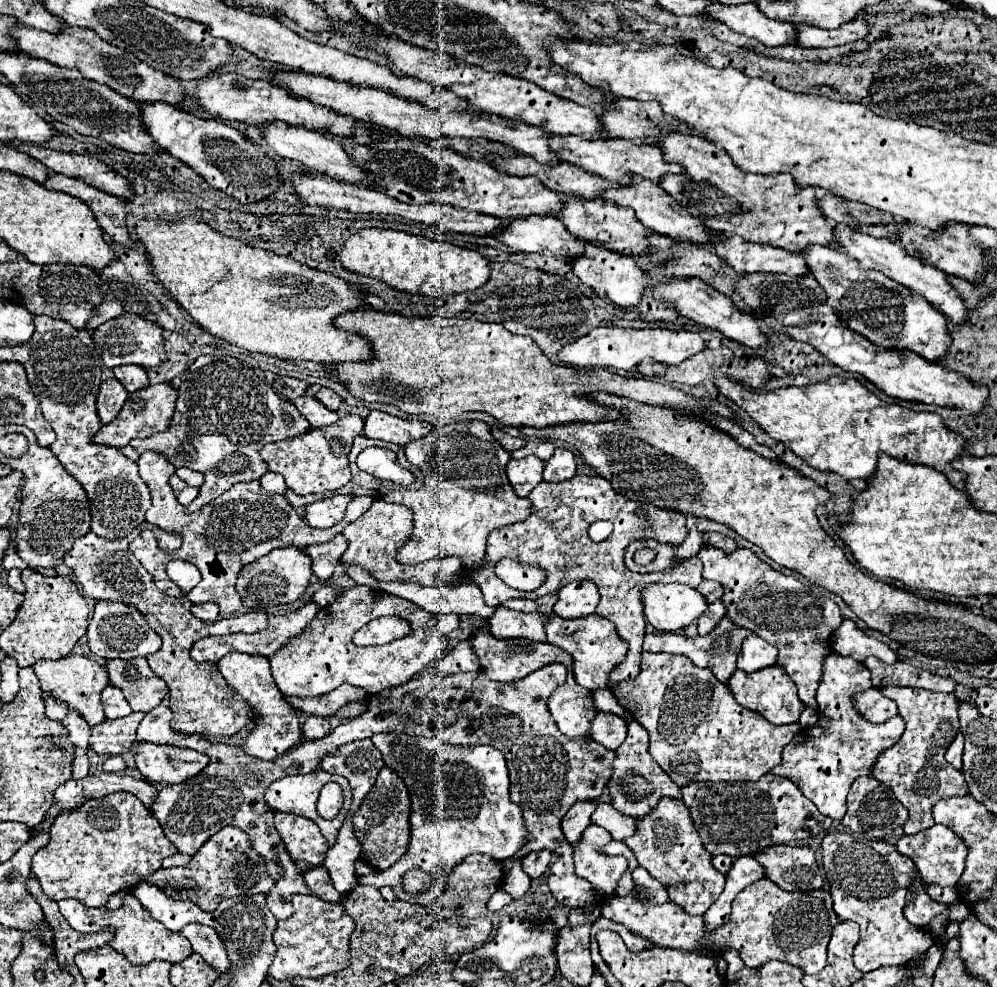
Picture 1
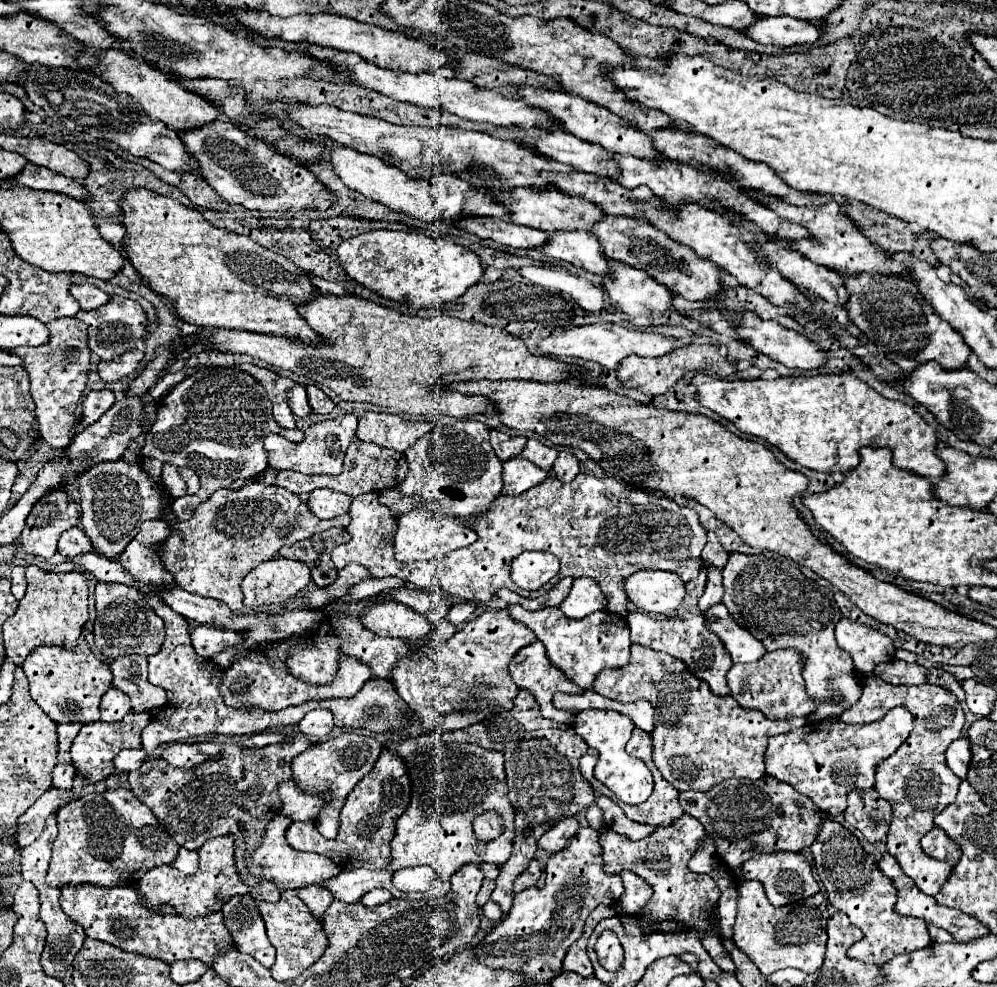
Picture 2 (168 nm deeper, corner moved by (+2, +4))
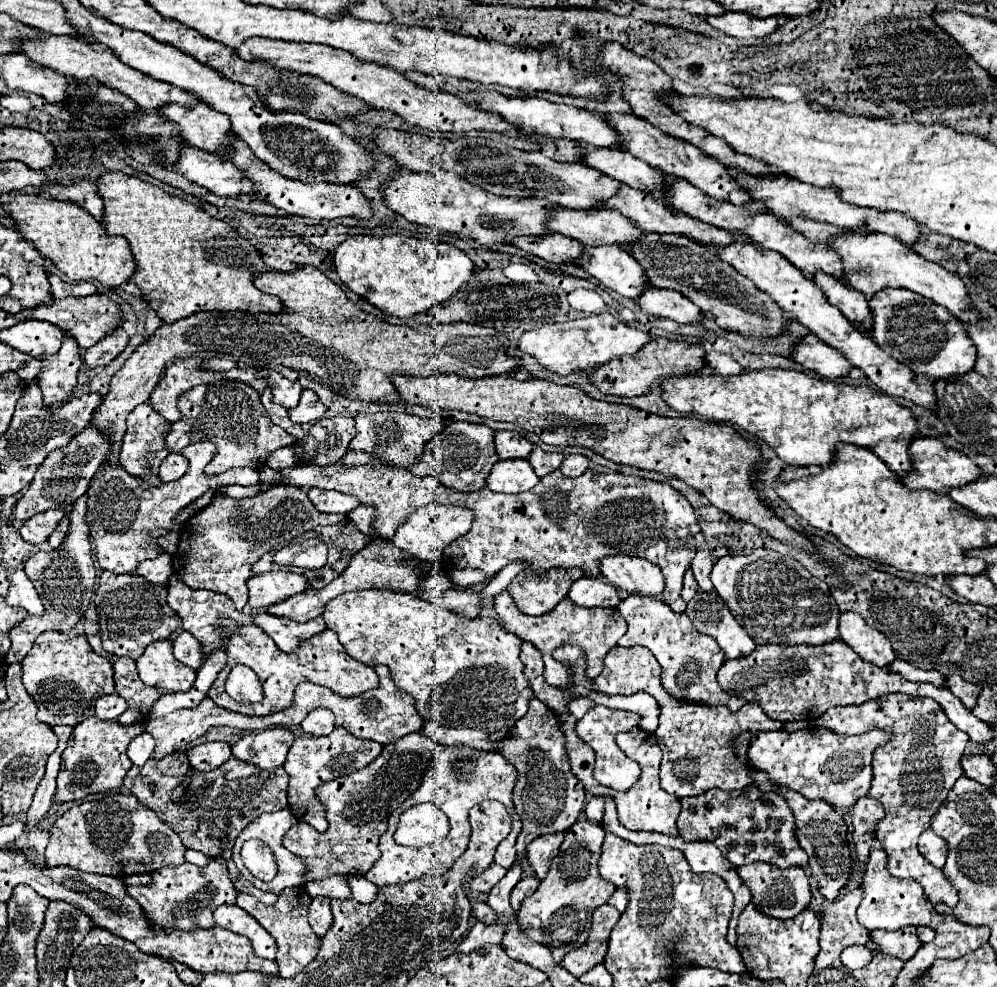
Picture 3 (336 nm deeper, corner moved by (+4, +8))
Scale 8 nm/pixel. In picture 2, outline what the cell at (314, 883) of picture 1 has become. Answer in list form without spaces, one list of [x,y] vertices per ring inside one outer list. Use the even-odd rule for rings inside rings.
[[[305,885],[303,889],[299,889],[299,897],[317,917],[323,917],[325,909],[333,903],[331,891],[323,885]]]

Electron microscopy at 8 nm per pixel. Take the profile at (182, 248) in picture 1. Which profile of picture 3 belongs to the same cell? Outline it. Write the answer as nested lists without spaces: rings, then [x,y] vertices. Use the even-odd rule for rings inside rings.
[[[101,171],[97,193],[103,199],[107,235],[123,235],[129,241],[137,259],[133,283],[163,323],[175,323],[197,311],[273,313],[281,309],[277,297],[253,287],[253,277],[267,269],[259,251],[225,221],[123,171]]]

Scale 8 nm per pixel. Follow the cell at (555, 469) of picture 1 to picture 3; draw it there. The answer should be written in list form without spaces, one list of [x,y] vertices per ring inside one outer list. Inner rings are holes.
[[[567,455],[563,465],[561,465],[561,473],[565,477],[579,477],[587,471],[589,459],[585,455]]]

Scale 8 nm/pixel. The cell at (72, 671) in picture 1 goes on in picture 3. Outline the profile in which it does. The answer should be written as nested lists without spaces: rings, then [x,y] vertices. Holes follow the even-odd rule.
[[[59,631],[41,633],[23,665],[23,685],[31,699],[37,703],[37,719],[51,727],[71,725],[75,727],[83,719],[95,715],[93,705],[97,697],[109,695],[113,687],[113,663],[97,655],[85,635],[65,635]]]

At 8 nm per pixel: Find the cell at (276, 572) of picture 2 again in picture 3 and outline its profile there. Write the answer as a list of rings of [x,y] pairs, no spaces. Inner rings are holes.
[[[271,571],[247,581],[249,587],[249,605],[251,607],[269,607],[281,603],[293,595],[299,595],[307,589],[303,575],[291,571]]]

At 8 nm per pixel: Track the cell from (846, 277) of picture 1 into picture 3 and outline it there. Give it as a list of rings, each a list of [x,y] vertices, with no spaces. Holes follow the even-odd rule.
[[[885,289],[875,293],[869,307],[875,317],[873,341],[915,373],[943,379],[973,371],[977,361],[975,345],[969,339],[965,325],[945,307],[933,305],[933,301],[925,301],[925,297],[907,289]]]

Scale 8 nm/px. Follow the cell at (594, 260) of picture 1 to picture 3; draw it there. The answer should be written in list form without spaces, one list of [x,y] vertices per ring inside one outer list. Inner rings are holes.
[[[649,287],[641,299],[637,299],[637,303],[643,313],[669,317],[681,325],[691,325],[703,319],[703,311],[697,305],[693,305],[685,295],[669,289]]]

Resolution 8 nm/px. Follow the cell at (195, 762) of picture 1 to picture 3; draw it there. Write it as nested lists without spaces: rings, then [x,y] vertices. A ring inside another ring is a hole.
[[[215,741],[215,743],[203,743],[203,745],[189,749],[187,757],[189,757],[189,763],[193,769],[211,771],[211,769],[221,767],[233,755],[231,755],[231,747],[227,743]]]

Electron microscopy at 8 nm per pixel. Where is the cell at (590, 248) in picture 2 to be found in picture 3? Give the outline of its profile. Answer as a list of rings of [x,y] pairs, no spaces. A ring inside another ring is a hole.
[[[603,245],[597,249],[585,247],[577,265],[581,265],[591,277],[599,279],[607,289],[629,299],[639,299],[649,287],[643,267],[617,245]]]

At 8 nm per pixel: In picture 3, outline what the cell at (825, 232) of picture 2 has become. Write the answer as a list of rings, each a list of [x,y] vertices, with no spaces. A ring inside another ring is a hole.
[[[845,233],[845,237],[833,237],[831,245],[833,249],[837,249],[837,253],[841,253],[845,269],[849,269],[849,285],[865,293],[867,301],[881,289],[901,287],[919,293],[921,297],[933,301],[935,305],[943,305],[963,323],[977,323],[981,319],[981,313],[973,305],[967,287],[957,273],[949,273],[939,263],[923,259],[911,247],[901,245],[895,237],[881,233],[871,233],[867,237],[859,233]]]

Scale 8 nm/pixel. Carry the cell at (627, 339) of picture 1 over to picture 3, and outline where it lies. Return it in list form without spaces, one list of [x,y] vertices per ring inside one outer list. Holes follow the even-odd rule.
[[[599,313],[599,315],[591,315],[591,317],[567,321],[567,323],[545,325],[535,331],[525,331],[519,337],[517,347],[523,353],[529,353],[531,357],[535,357],[537,363],[541,365],[541,369],[549,369],[559,375],[567,375],[567,373],[575,373],[575,371],[589,373],[595,367],[605,365],[615,357],[631,355],[637,349],[641,349],[641,345],[645,345],[647,339],[649,337],[643,331],[633,329],[625,323],[619,323],[617,317],[613,317],[611,313]]]

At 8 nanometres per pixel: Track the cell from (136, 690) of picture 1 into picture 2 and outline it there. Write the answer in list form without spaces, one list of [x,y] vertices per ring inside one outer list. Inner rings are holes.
[[[119,655],[111,663],[113,687],[127,693],[131,699],[131,711],[151,711],[167,703],[167,693],[147,681],[147,657],[145,655]]]

